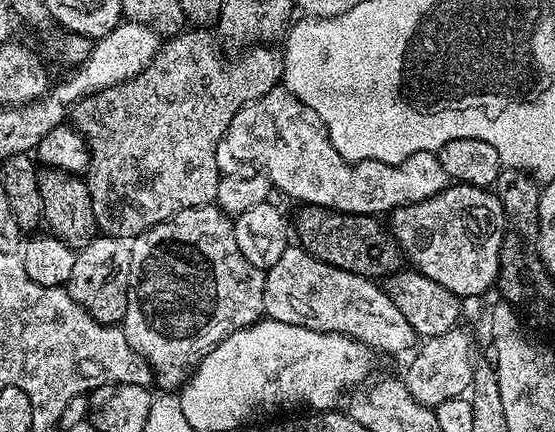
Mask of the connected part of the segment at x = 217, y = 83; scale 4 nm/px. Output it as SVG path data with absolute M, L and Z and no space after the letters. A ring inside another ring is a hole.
M184 30L179 36L173 36L167 41L168 44L157 51L156 57L148 63L146 70L138 74L132 80L122 82L113 88L107 88L101 92L96 92L93 96L88 96L85 100L79 100L75 108L71 109L70 120L80 137L86 142L88 147L88 171L86 173L86 183L90 190L90 202L94 206L94 218L96 227L105 236L116 236L119 240L131 241L133 238L141 236L144 232L149 232L154 226L166 222L171 216L177 216L182 210L191 208L201 208L213 203L220 181L220 171L218 170L218 142L226 134L230 122L234 122L234 114L242 110L250 102L270 94L270 90L277 87L284 78L284 58L275 47L253 46L243 53L241 60L224 60L220 53L220 48L216 45L217 37L211 36L208 30Z

